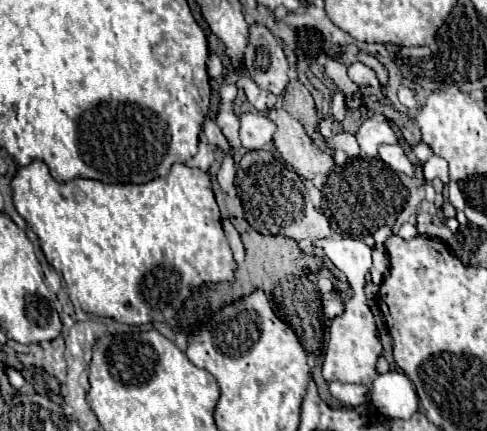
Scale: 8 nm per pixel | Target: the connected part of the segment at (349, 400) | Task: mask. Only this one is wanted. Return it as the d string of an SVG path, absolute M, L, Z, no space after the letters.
M330 382L330 394L332 398L344 402L344 404L360 404L370 400L370 390L360 384L340 384L340 382Z

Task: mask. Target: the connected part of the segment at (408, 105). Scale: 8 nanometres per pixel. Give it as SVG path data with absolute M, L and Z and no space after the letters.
M402 86L402 88L398 90L398 100L400 100L400 104L402 104L406 110L414 110L414 108L416 108L414 92L412 92L410 88L406 88L406 86Z

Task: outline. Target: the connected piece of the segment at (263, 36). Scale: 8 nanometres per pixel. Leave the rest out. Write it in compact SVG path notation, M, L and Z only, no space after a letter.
M252 24L244 66L252 80L272 94L280 94L288 84L288 64L280 42L264 24Z

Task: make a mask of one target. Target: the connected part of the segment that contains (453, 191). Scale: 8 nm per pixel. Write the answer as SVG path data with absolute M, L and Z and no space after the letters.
M450 180L448 187L448 199L450 203L455 207L456 210L463 211L466 206L466 200L462 190L459 188L459 185Z

